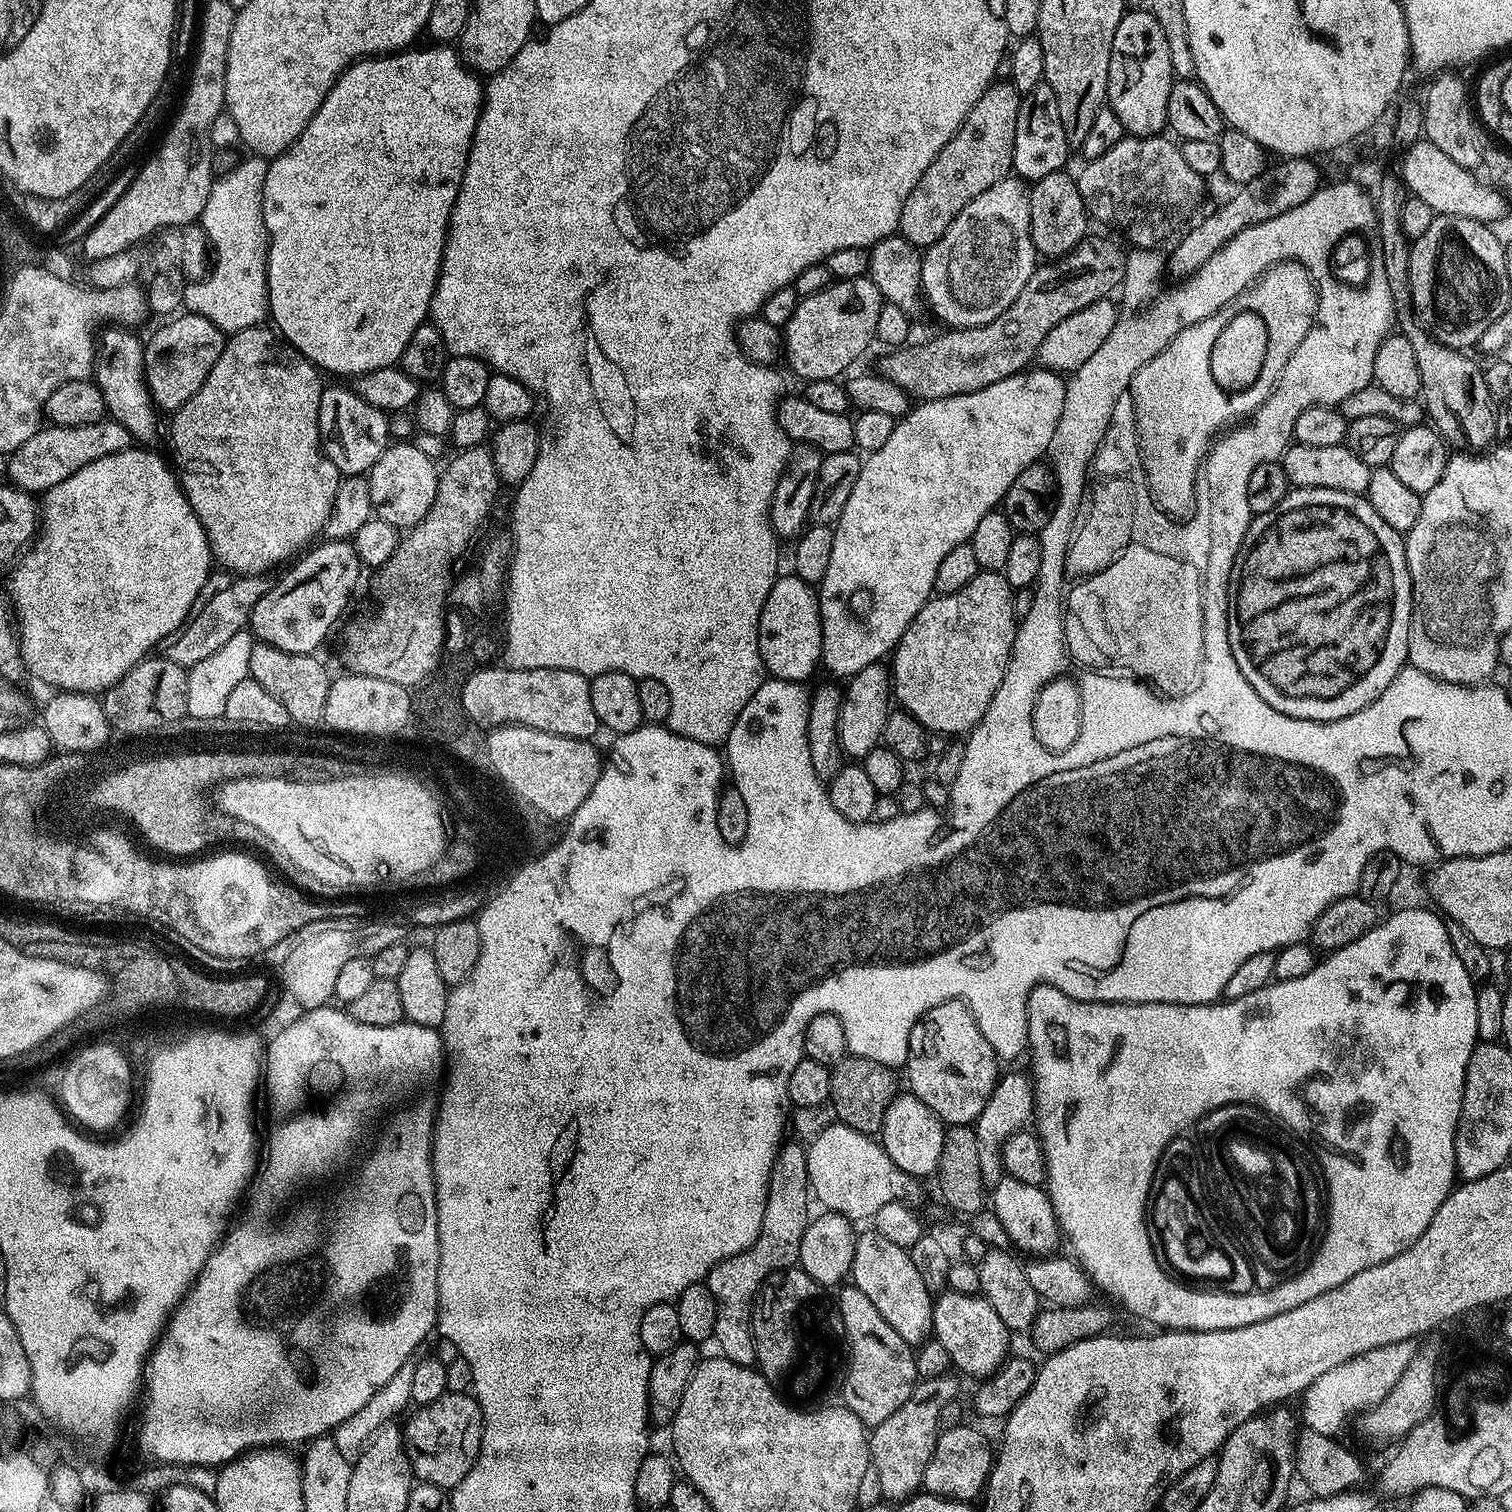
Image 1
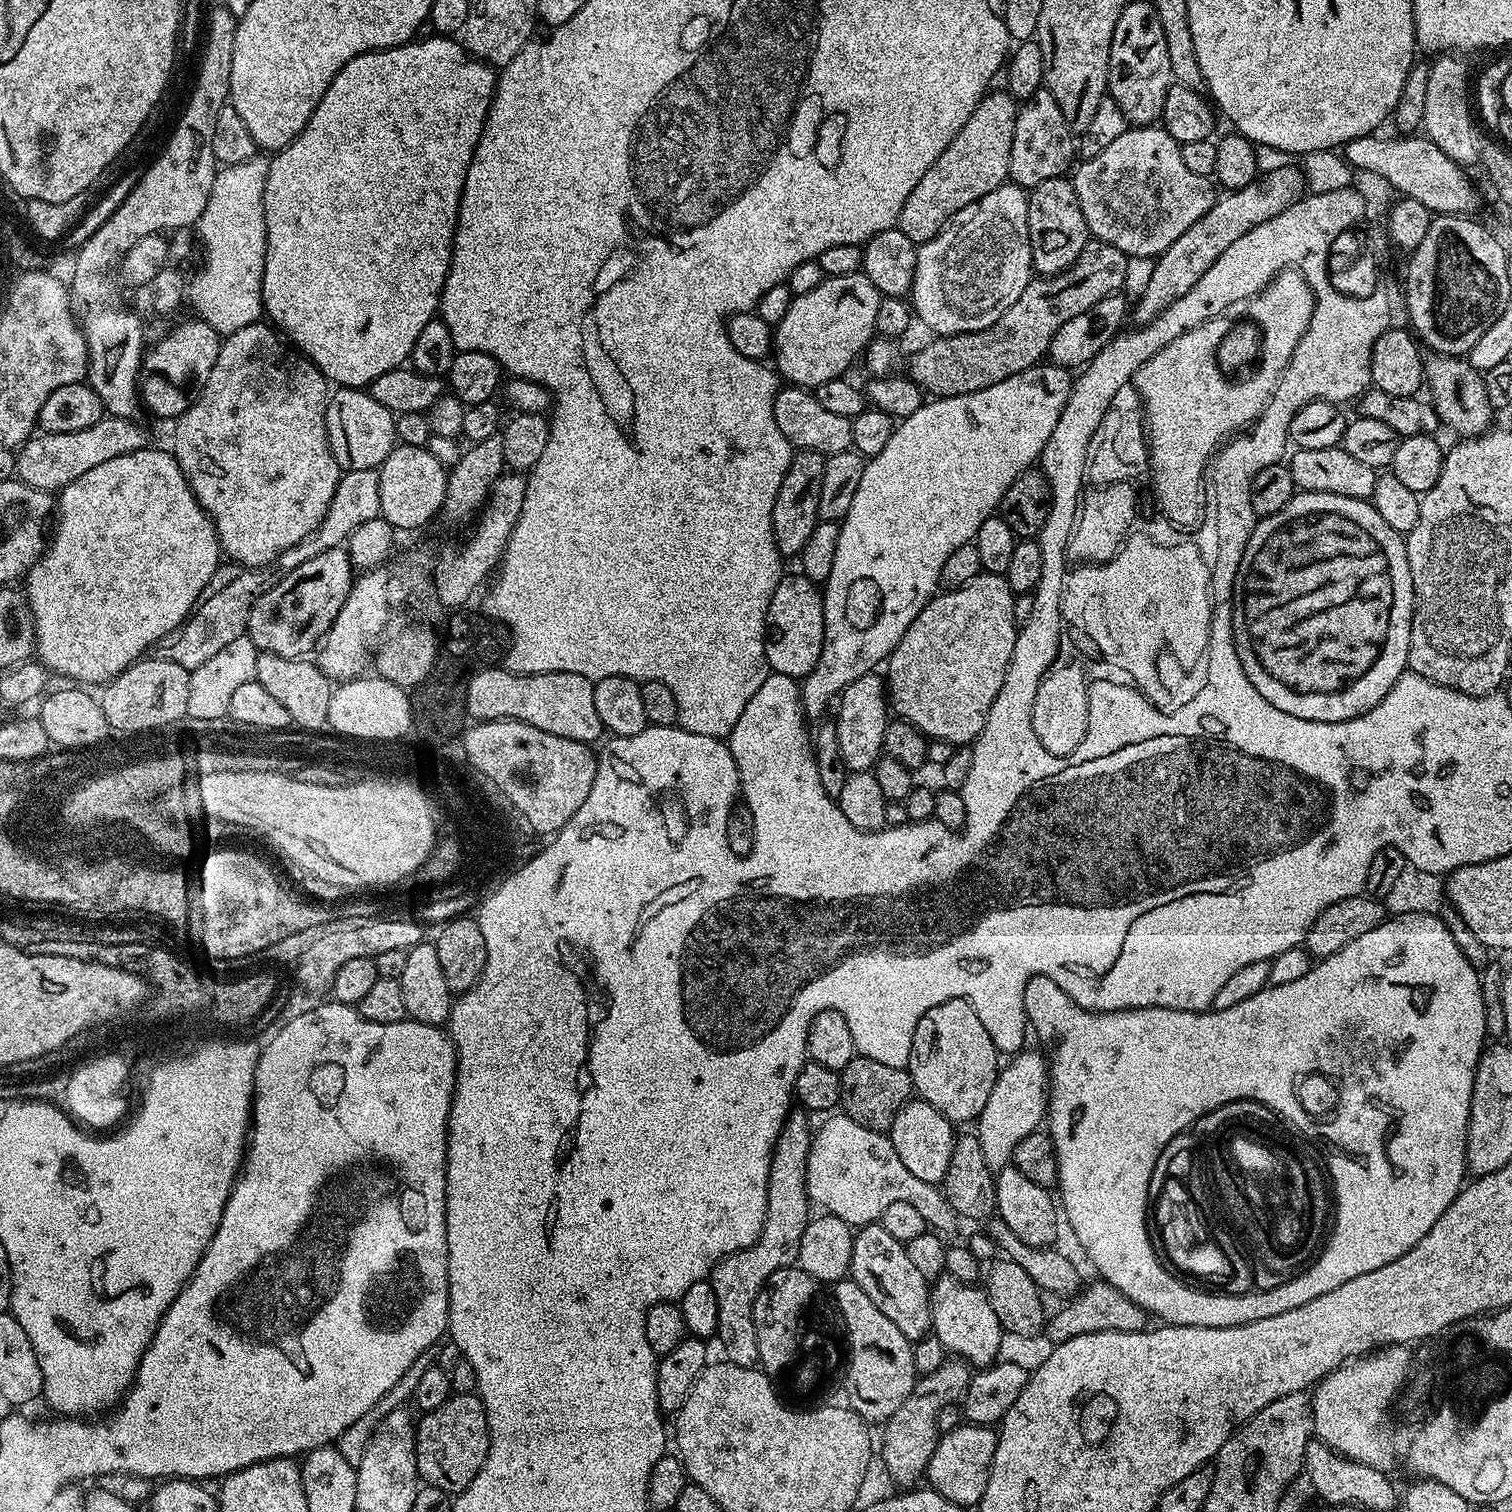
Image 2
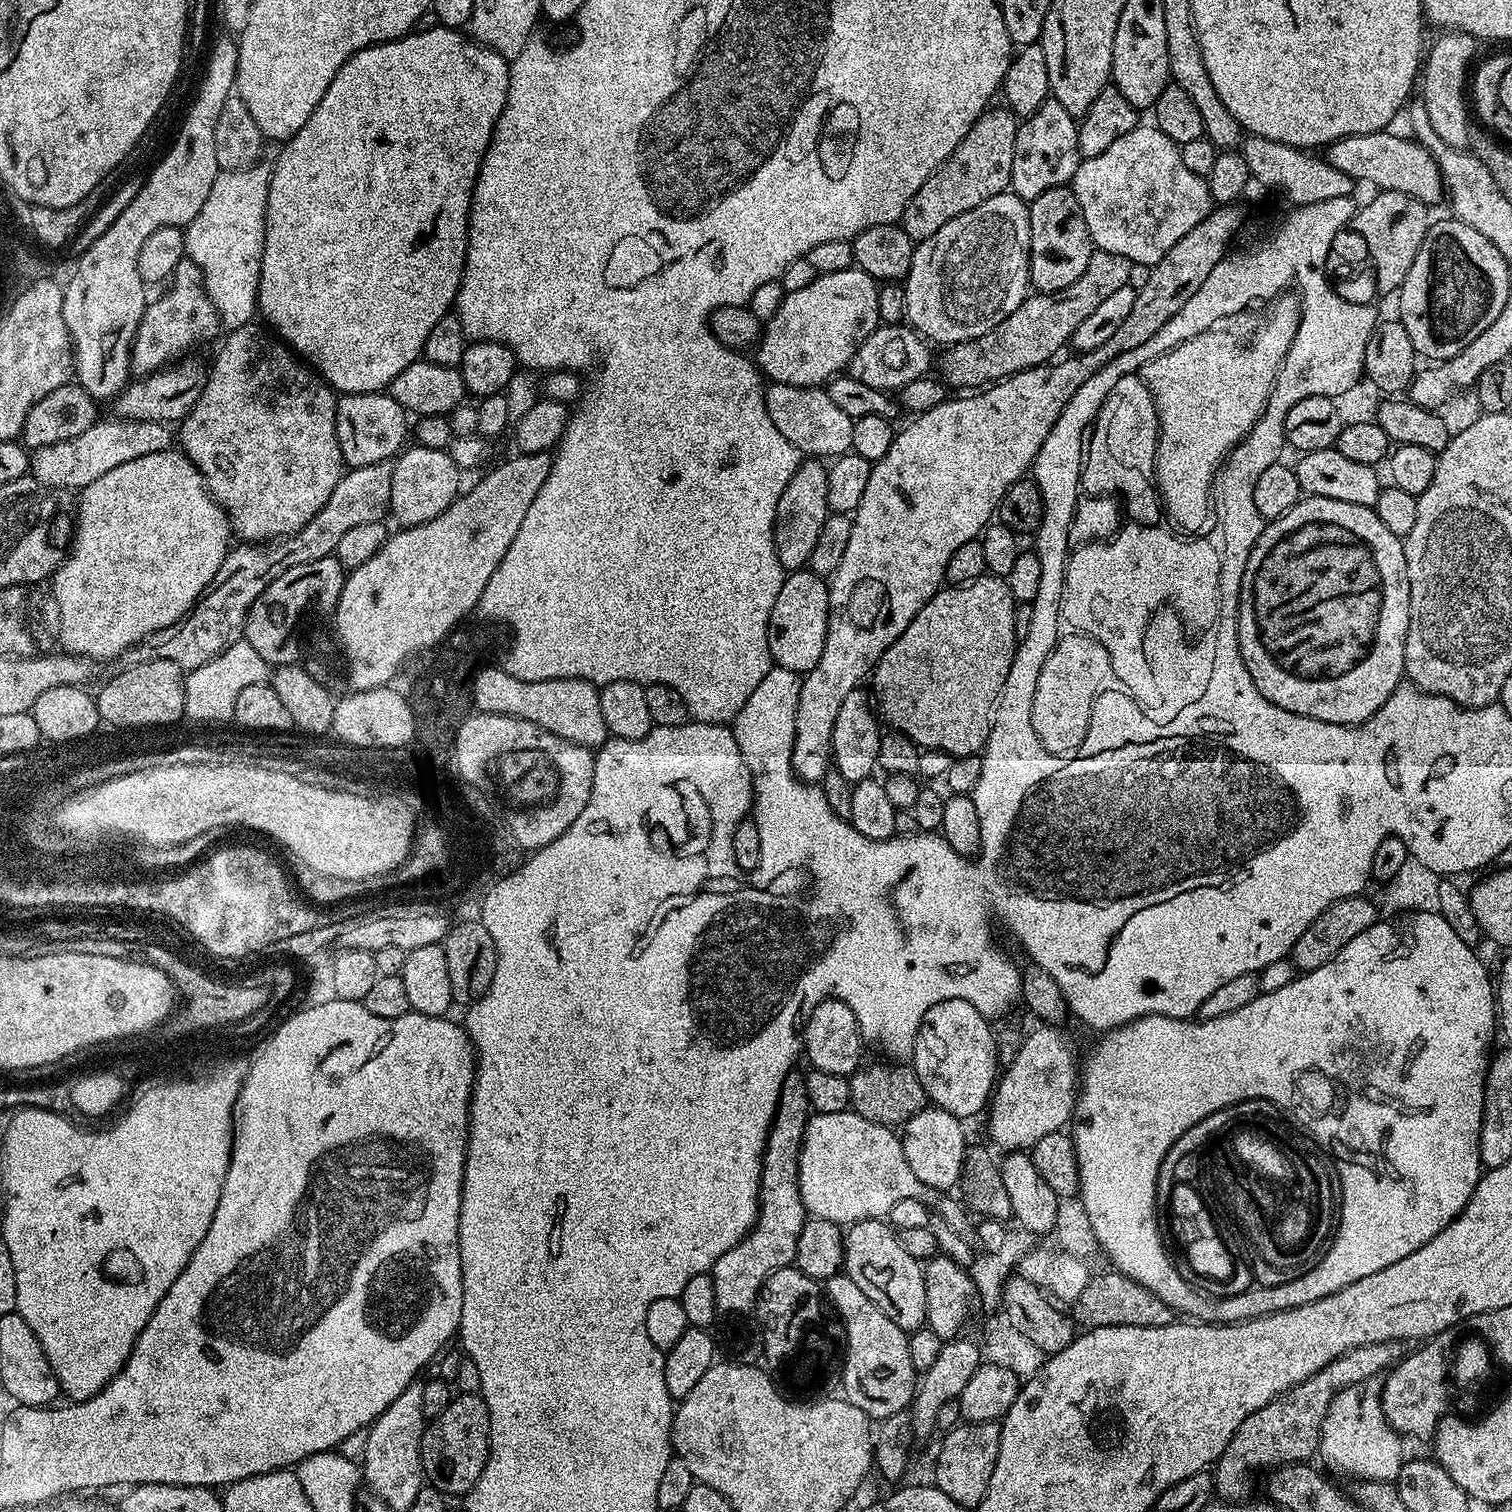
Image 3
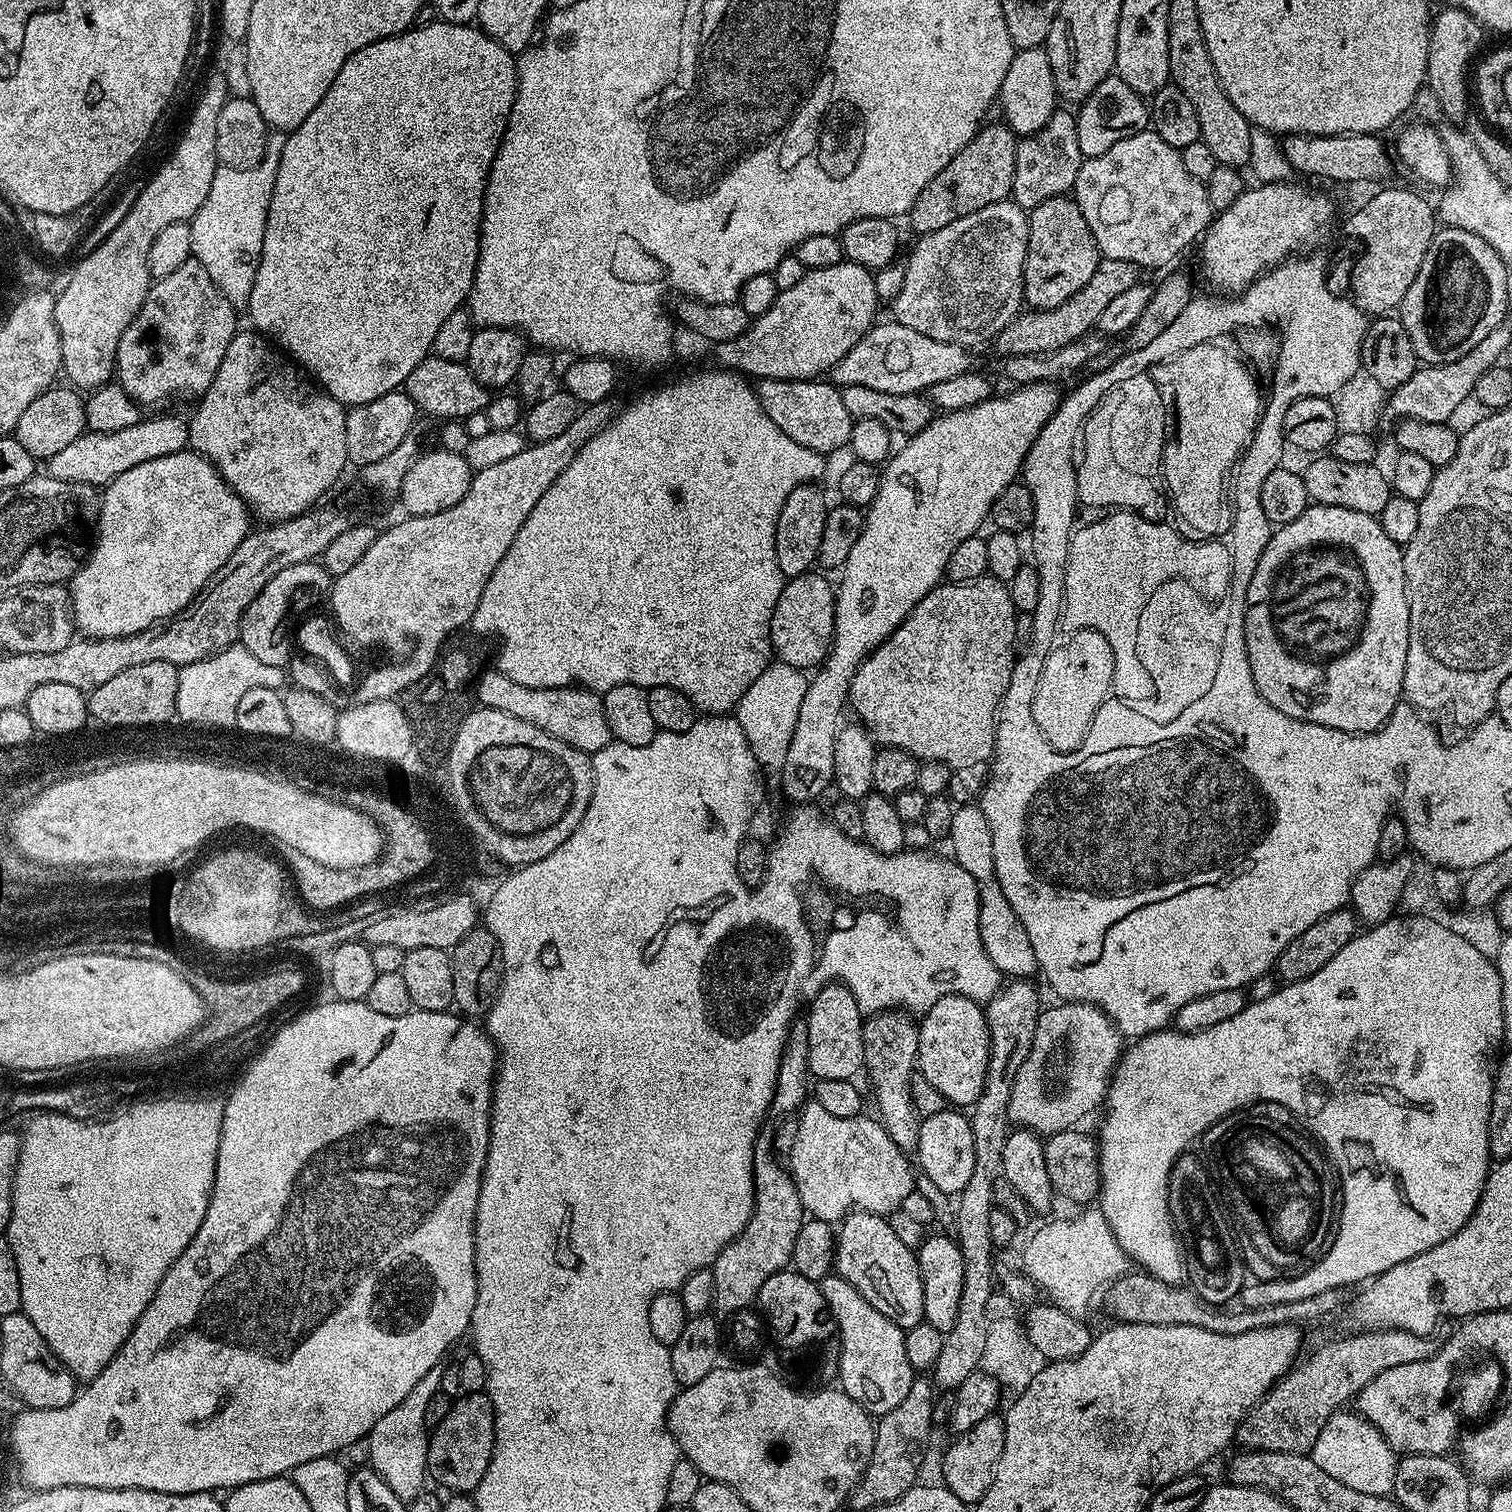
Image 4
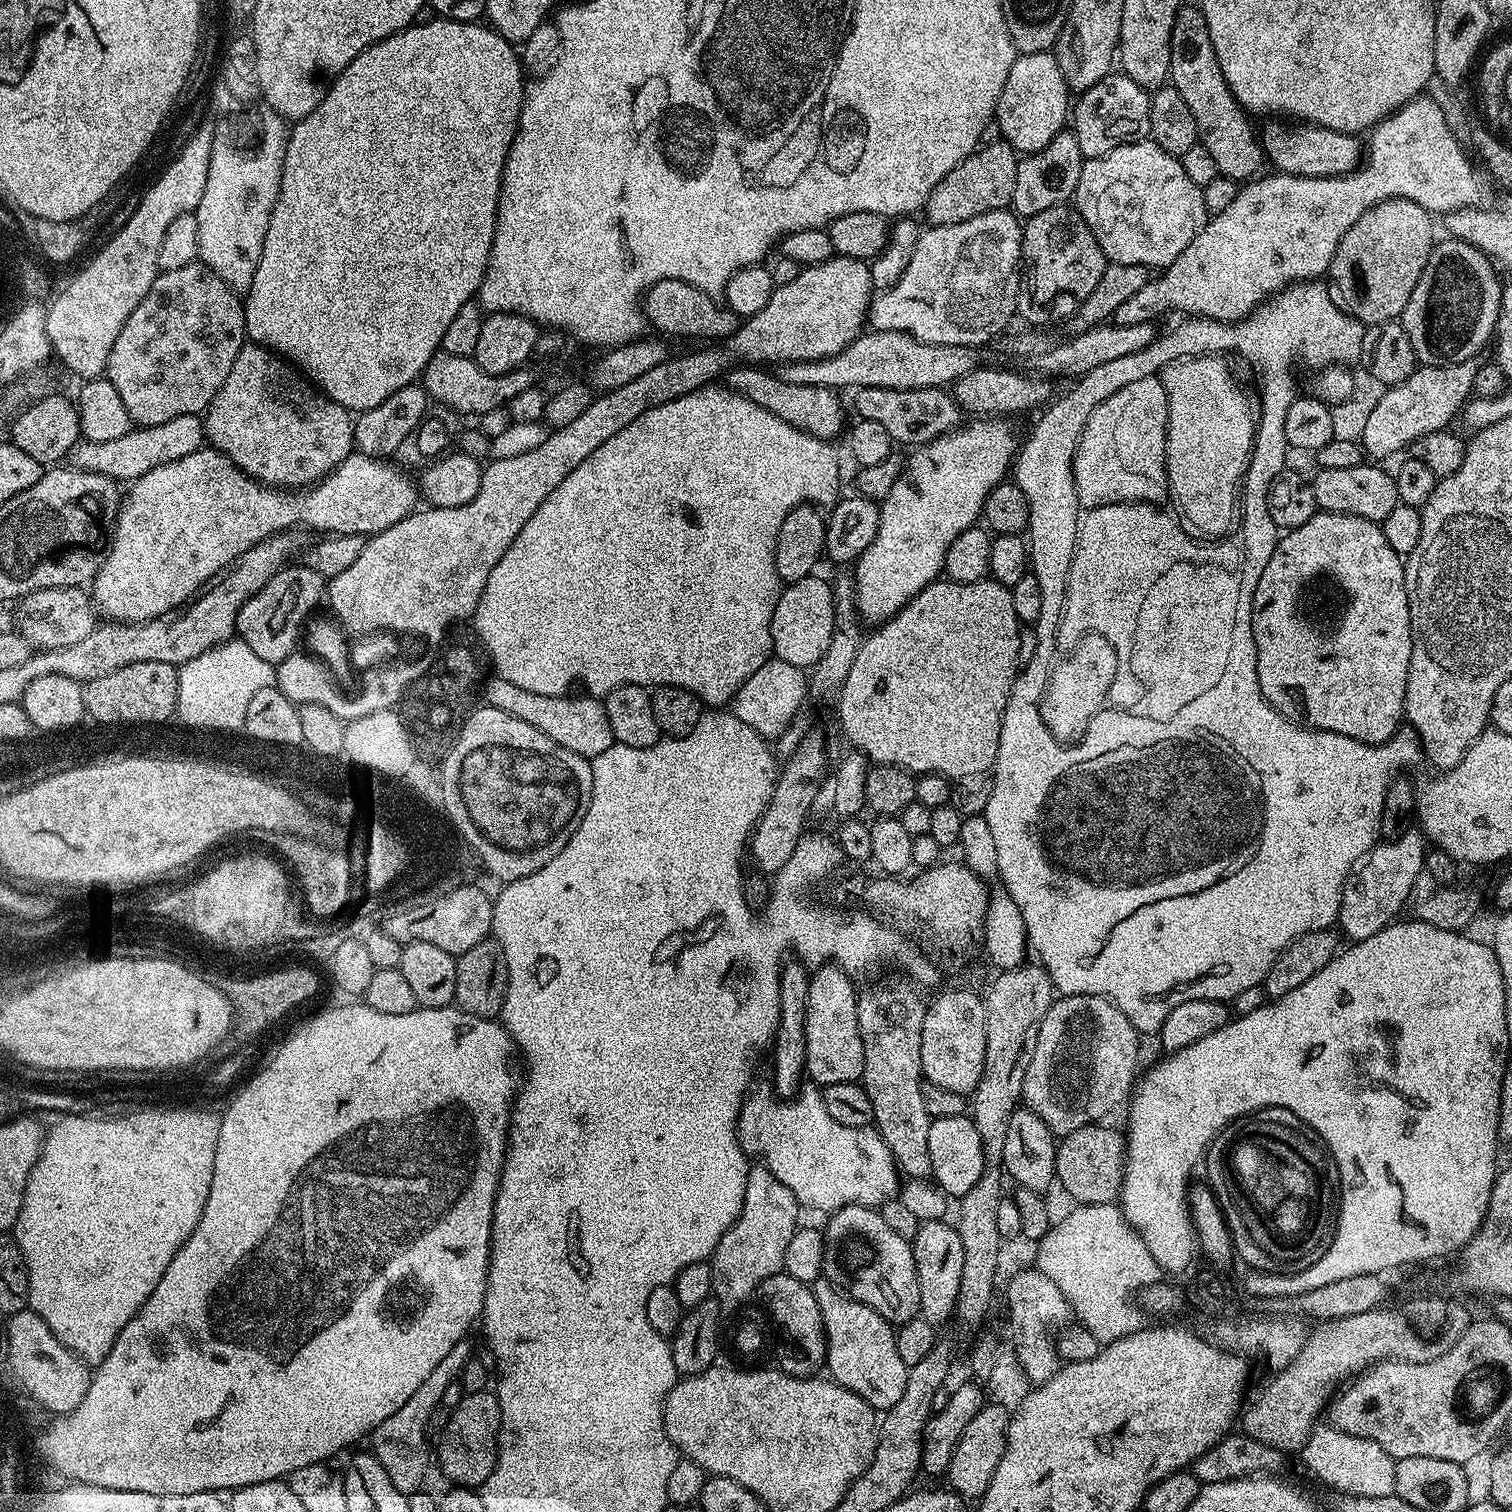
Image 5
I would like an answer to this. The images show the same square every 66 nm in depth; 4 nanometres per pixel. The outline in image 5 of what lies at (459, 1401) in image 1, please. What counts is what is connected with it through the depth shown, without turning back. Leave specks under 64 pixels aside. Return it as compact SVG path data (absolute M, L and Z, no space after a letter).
M495 1391L470 1392L467 1393L458 1406L451 1409L446 1430L440 1435L438 1447L435 1449L434 1456L440 1459L440 1468L452 1479L453 1485L462 1488L479 1489L480 1485L490 1478L490 1474L496 1469L496 1452L500 1449L500 1407Z

